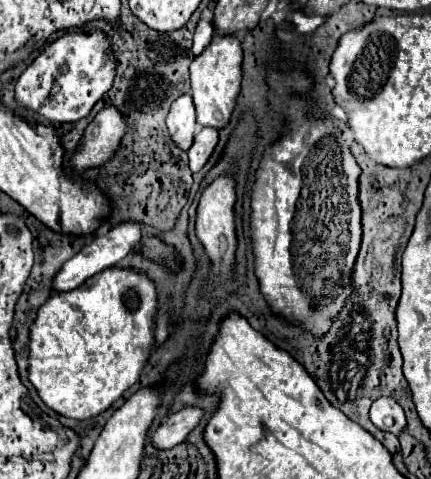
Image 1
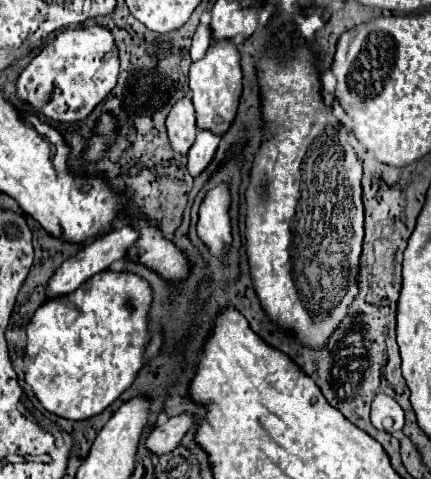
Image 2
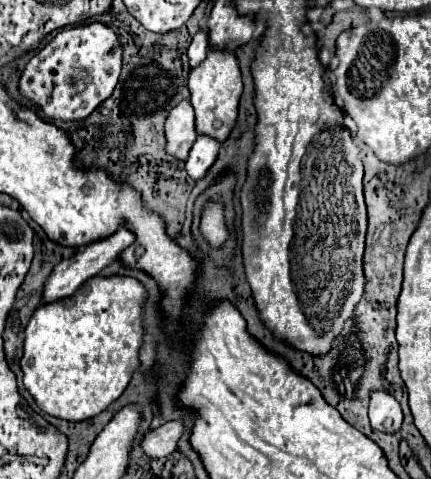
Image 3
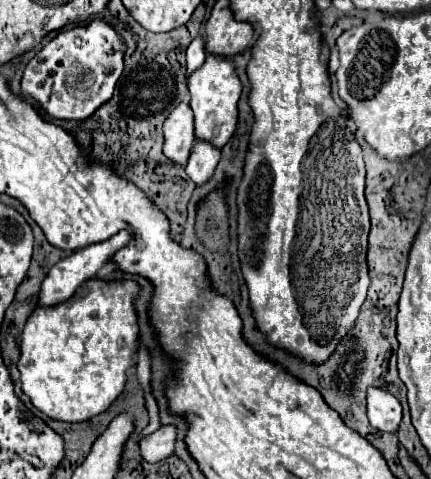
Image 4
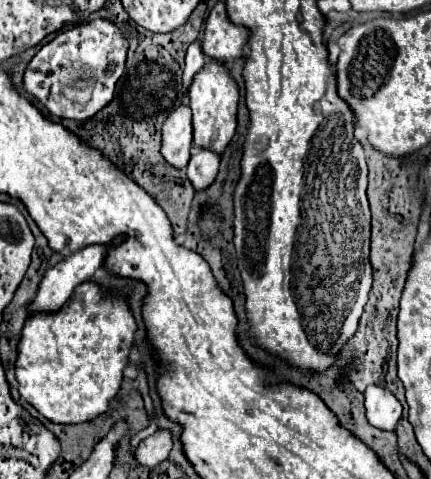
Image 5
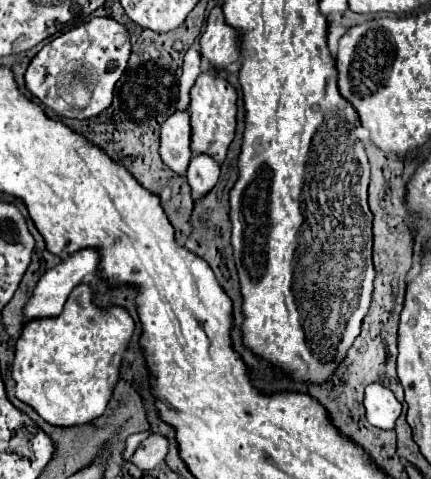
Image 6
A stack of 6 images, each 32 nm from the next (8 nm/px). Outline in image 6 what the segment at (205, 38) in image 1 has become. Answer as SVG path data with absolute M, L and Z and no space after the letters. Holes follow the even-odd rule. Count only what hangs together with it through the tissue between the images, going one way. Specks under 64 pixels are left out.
M190 48L184 56L184 64L182 64L182 76L180 76L180 84L178 84L178 104L176 110L188 110L190 106L190 88L194 86L198 74L202 72L202 62L200 62L200 52L196 48Z

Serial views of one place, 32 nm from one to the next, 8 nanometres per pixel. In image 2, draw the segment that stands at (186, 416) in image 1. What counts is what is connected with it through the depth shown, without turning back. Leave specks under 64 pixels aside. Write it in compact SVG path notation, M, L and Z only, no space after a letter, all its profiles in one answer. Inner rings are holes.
M182 414L182 416L170 418L166 424L156 426L156 428L150 432L150 436L146 438L144 446L146 446L152 454L156 454L156 456L168 454L168 452L172 452L172 450L180 444L182 436L184 436L184 434L188 432L188 428L192 428L192 426L194 426L194 420L192 420L190 414Z

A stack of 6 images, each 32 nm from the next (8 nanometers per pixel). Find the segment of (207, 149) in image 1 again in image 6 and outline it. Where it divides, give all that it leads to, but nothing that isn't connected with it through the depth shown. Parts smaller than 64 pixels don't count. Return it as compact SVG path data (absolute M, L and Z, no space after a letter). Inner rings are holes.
M192 156L190 166L188 166L188 186L190 186L190 194L192 200L200 200L202 196L206 196L218 182L220 176L220 168L218 164L210 158L210 156Z

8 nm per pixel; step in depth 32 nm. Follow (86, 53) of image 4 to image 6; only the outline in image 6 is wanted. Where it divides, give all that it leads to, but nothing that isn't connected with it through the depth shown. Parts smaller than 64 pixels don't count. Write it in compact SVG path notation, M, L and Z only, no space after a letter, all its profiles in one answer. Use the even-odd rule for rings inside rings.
M110 16L94 18L46 44L26 70L28 90L58 116L92 118L104 112L114 98L116 82L120 80L132 52L126 26Z

